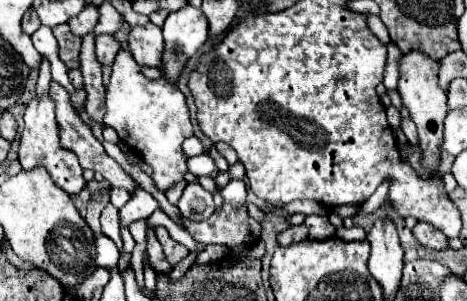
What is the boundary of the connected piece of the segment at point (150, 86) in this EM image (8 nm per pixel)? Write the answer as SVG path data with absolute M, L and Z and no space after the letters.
M119 50L107 84L105 108L107 112L103 116L103 124L115 128L121 142L153 168L151 178L161 192L167 192L173 184L185 180L187 154L181 144L185 138L193 136L193 124L187 100L177 86L165 82L163 78L145 78L129 50Z

